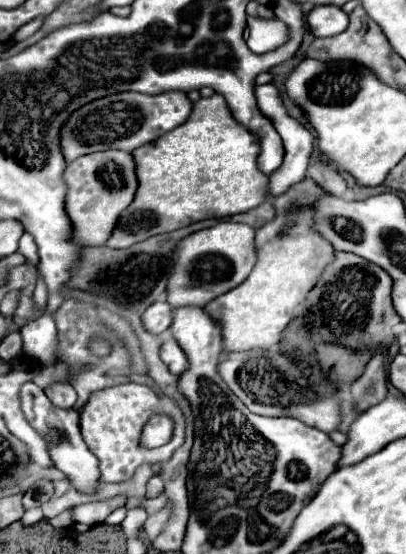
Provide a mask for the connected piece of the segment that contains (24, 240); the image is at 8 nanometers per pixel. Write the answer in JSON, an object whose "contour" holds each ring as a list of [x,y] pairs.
{"contour":[[[24,233],[19,240],[18,251],[19,253],[23,253],[27,257],[27,261],[33,263],[33,265],[39,261],[39,257],[37,257],[37,245],[35,245],[33,237],[28,233]]]}

